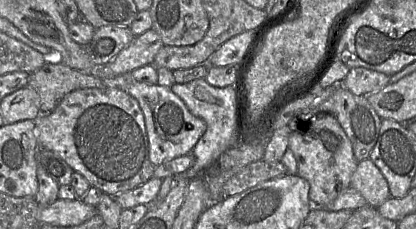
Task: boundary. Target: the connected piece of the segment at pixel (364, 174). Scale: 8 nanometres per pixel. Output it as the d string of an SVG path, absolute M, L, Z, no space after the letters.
M371 159L358 162L350 186L374 208L378 208L391 197L387 180Z

